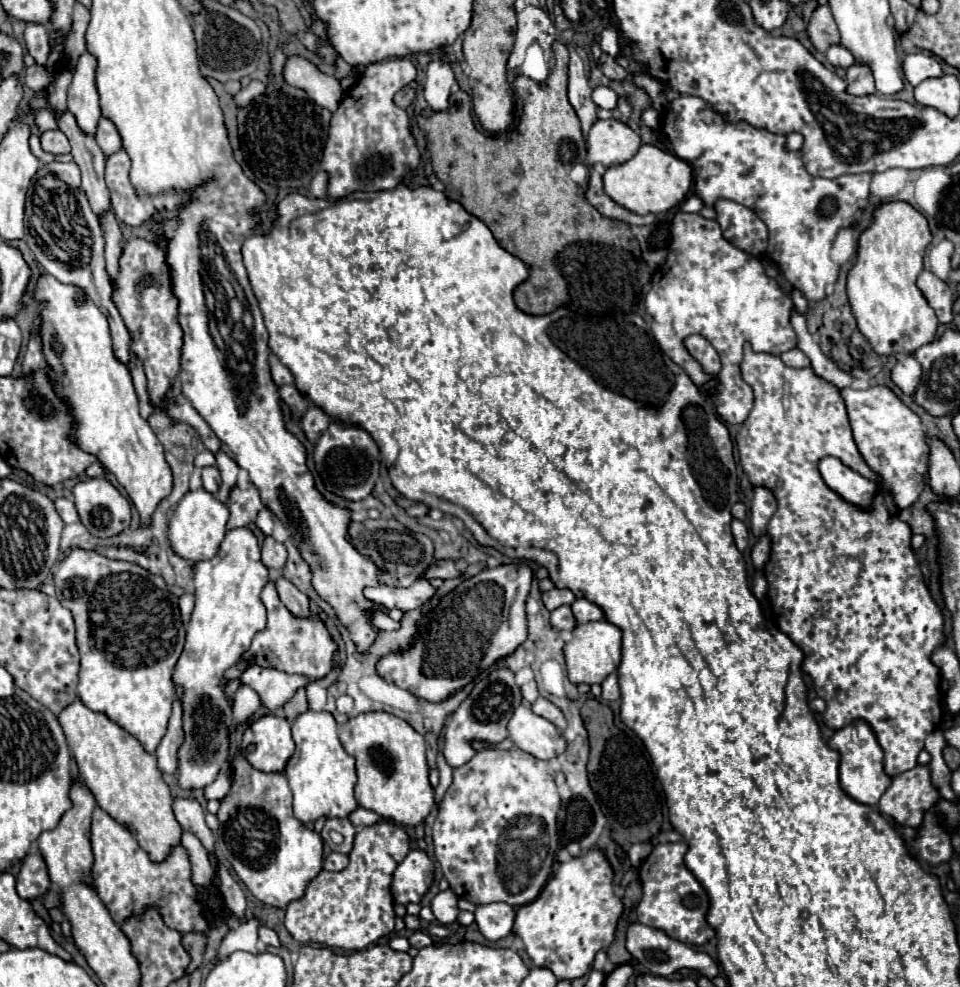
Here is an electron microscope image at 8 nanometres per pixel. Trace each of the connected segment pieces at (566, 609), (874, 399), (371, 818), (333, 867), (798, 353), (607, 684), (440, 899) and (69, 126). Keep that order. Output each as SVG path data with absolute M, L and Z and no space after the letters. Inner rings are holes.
M561 605L555 611L551 611L551 625L555 629L559 629L559 631L563 631L563 629L571 631L577 625L577 621L575 621L575 617L571 613L571 607L569 605Z
M883 385L869 389L843 389L841 395L847 405L855 443L867 465L883 477L881 487L893 495L899 509L913 505L923 491L929 465L929 439L923 431L921 419Z
M357 807L351 815L349 815L349 821L355 825L355 827L363 827L363 825L373 825L379 821L379 815L369 811L369 809L363 809L363 807Z
M331 853L325 861L323 861L323 869L327 871L341 871L345 869L349 863L349 857L343 855L343 853Z
M801 349L785 351L785 353L781 355L781 361L783 361L787 367L795 367L795 369L803 369L803 367L811 365L811 361L807 359L807 355L805 355Z
M611 673L603 683L601 683L601 687L603 687L603 699L607 699L607 701L615 701L615 699L619 699L621 697L621 691L619 691L619 681L617 681L617 675L615 673Z
M453 889L447 891L439 891L433 899L431 899L431 911L435 915L435 919L443 925L449 925L457 919L459 915L459 907L457 907L457 895Z
M65 111L57 119L57 125L67 135L67 139L71 143L73 161L81 169L81 189L85 191L85 195L91 203L91 209L97 215L107 211L111 203L109 203L109 197L107 197L105 181L103 181L103 165L105 165L103 151L99 149L93 135L81 133L75 117L69 111Z

